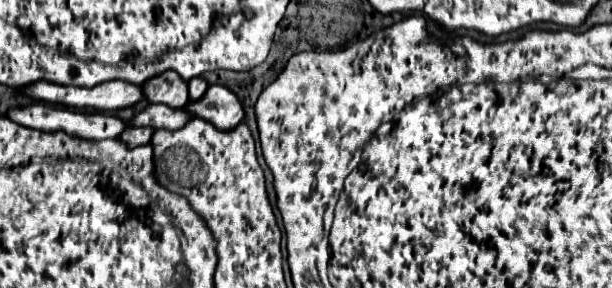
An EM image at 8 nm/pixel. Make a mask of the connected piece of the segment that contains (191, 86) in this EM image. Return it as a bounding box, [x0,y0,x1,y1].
[188,78,208,100]

